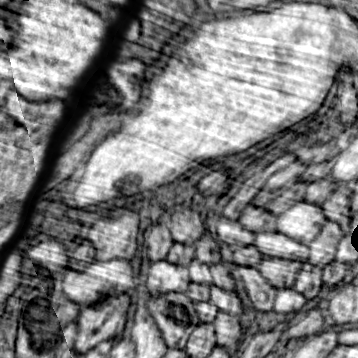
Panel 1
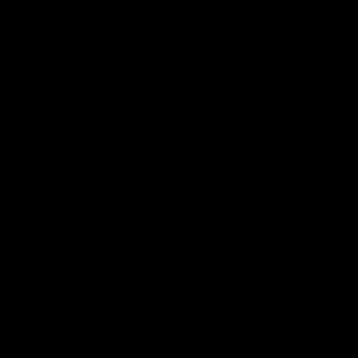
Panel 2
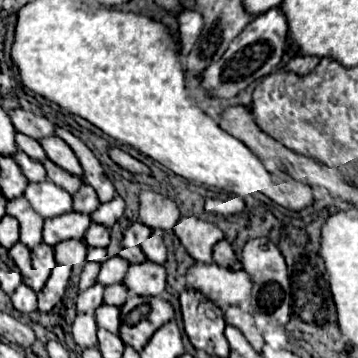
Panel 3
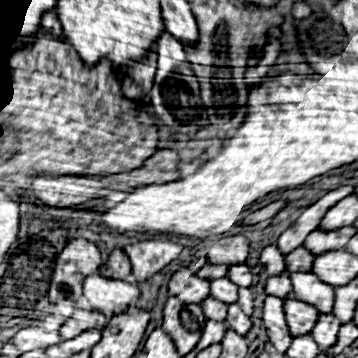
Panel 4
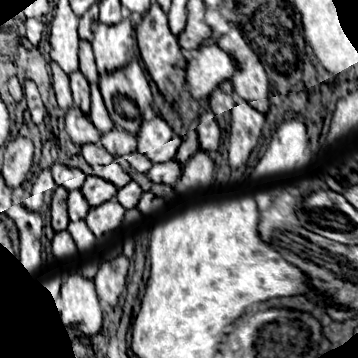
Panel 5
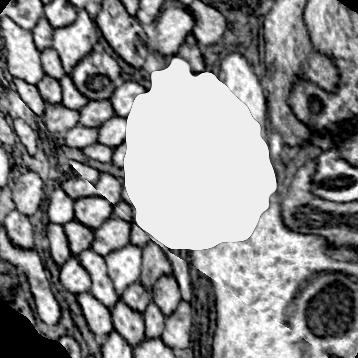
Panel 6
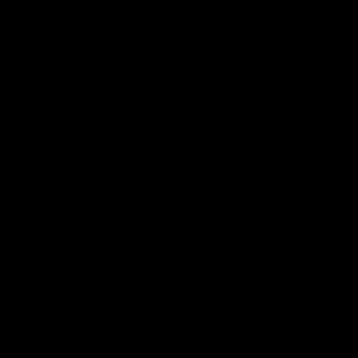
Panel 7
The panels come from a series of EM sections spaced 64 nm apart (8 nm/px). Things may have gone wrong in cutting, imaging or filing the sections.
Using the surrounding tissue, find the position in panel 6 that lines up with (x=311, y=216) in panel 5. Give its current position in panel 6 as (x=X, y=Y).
(x=311, y=185)

